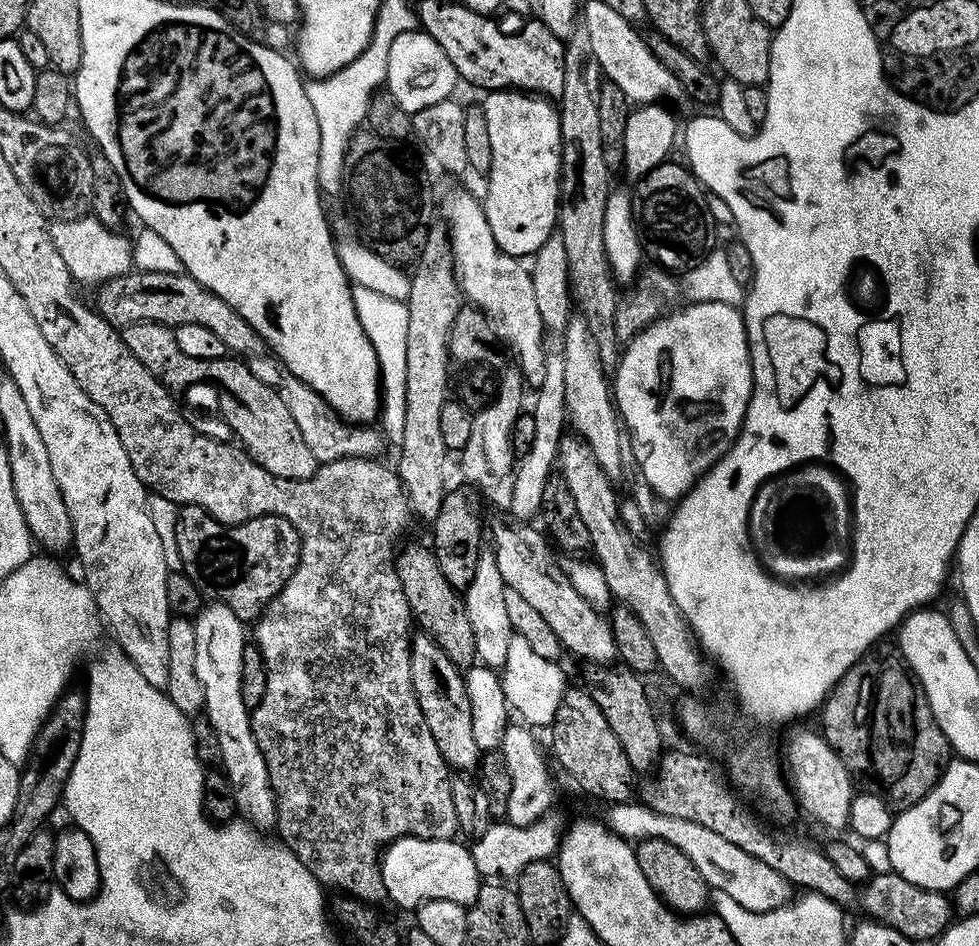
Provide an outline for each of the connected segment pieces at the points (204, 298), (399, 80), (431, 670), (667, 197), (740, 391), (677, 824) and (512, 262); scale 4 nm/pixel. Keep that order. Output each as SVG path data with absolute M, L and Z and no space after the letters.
M133 270L127 276L119 276L117 280L110 280L99 289L96 296L95 307L98 309L100 317L106 322L117 326L127 326L129 324L141 324L142 322L154 322L155 324L167 324L169 328L176 329L179 324L193 324L194 326L206 326L206 330L214 330L218 338L222 338L225 349L229 353L240 358L251 358L259 356L265 351L264 339L230 306L230 302L222 302L218 294L214 294L206 286L202 286L194 277L184 272L174 274L162 274L161 272L142 272Z
M417 30L398 34L394 46L390 46L390 62L388 63L388 79L386 91L394 94L398 106L410 114L418 110L426 110L426 106L434 106L434 102L442 102L453 95L458 85L458 77L450 58L446 58L446 50L434 42L427 32Z
M425 634L412 637L412 653L410 668L414 682L414 694L418 698L418 706L422 710L422 718L426 718L426 726L430 726L430 735L434 738L442 758L449 769L460 774L468 774L471 768L479 769L482 764L482 750L478 742L474 742L474 718L470 714L470 694L466 694L464 677L461 669L446 656L438 643Z
M663 162L656 168L650 169L645 176L641 176L635 185L632 195L632 219L635 220L636 232L643 244L643 251L657 260L659 267L671 270L676 274L683 274L698 266L702 258L706 258L717 247L716 231L718 225L712 219L708 209L708 196L699 180L692 175L691 171L683 163L670 164Z
M688 302L685 305L681 312L674 313L675 311L673 311L667 318L661 319L635 337L623 349L614 373L614 404L618 409L619 419L632 433L635 443L642 449L639 453L641 472L646 474L650 486L659 499L664 502L669 502L668 500L679 501L680 497L687 494L704 473L710 471L731 450L736 442L736 437L740 434L740 428L744 425L746 410L750 406L750 398L752 397L752 363L750 362L743 311L737 305L726 302L702 302L701 304Z
M639 802L614 804L607 811L604 820L613 833L629 842L646 839L670 842L690 858L690 862L697 867L709 889L729 895L743 909L752 913L768 913L789 903L793 897L791 894L794 893L794 886L776 870L764 862L759 862L758 858L747 854L732 842L726 842L726 838L714 834L714 830L698 826L698 822L686 822L686 818L671 818L669 815L658 814Z
M460 192L452 204L452 262L463 299L483 312L497 341L505 340L516 355L518 371L529 385L539 386L546 378L542 350L543 324L534 298L531 271L517 257L506 254L490 234L483 203L468 192Z

